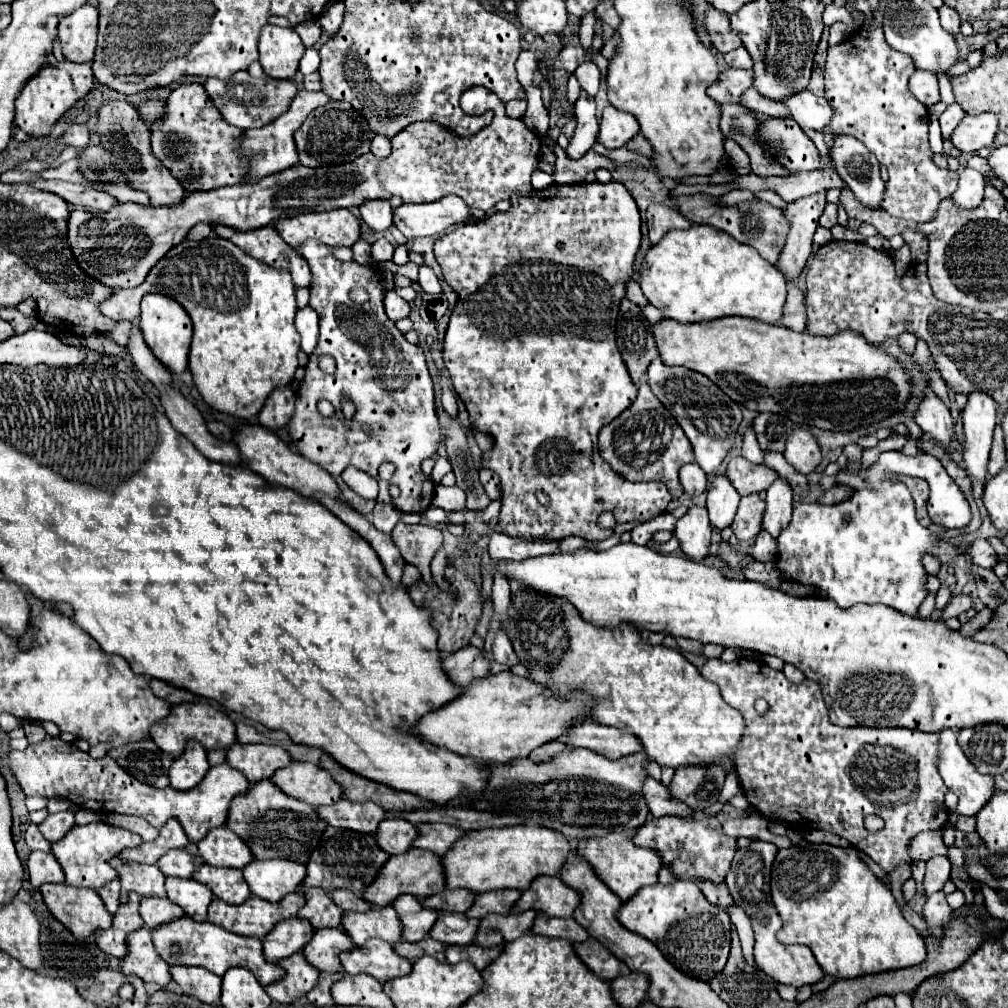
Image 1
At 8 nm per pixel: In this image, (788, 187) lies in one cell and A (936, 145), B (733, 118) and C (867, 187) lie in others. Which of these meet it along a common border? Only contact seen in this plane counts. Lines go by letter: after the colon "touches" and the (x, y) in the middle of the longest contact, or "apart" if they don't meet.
A: apart
B: touches (771, 176)
C: touches (839, 175)

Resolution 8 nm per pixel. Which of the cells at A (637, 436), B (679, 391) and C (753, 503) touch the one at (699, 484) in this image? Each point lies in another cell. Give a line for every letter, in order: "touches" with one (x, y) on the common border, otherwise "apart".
A: touches (678, 475)
B: touches (703, 470)
C: apart

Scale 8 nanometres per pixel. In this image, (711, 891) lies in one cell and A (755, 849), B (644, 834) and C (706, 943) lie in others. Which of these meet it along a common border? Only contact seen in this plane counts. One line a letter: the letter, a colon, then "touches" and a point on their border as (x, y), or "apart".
A: touches (730, 893)
B: touches (710, 881)
C: touches (707, 899)

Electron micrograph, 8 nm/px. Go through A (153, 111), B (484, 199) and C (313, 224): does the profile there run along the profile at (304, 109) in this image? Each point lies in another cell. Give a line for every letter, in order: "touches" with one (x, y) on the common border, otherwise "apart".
A: apart
B: touches (277, 171)
C: apart

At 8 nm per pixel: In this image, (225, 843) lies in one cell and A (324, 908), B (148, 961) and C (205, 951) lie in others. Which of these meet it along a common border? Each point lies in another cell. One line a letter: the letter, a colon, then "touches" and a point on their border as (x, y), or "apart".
A: apart
B: apart
C: apart

